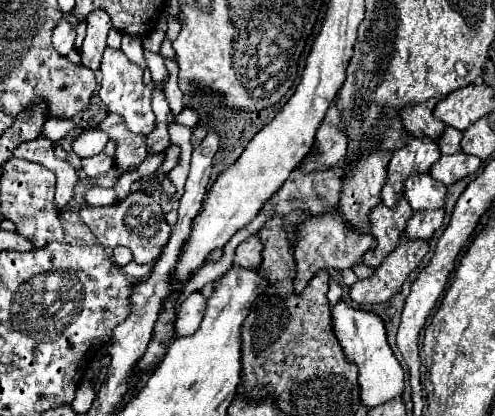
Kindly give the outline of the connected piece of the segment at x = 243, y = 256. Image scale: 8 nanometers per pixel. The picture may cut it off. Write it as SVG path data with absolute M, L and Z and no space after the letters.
M251 236L249 240L241 242L237 246L237 252L235 252L235 264L241 264L241 266L249 266L249 268L257 268L261 264L261 252L263 252L263 242L259 236Z

